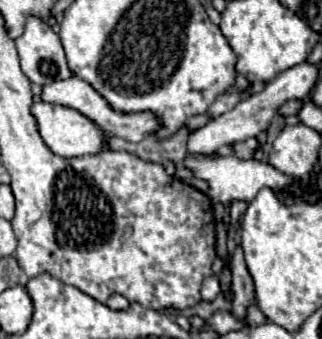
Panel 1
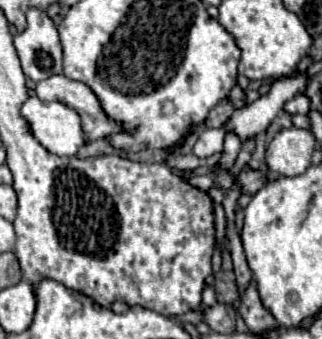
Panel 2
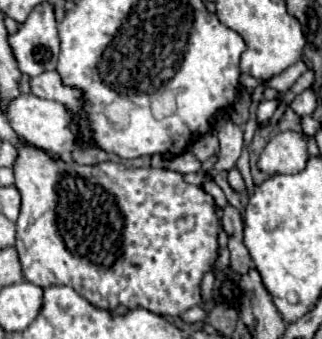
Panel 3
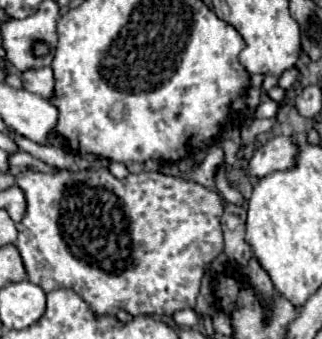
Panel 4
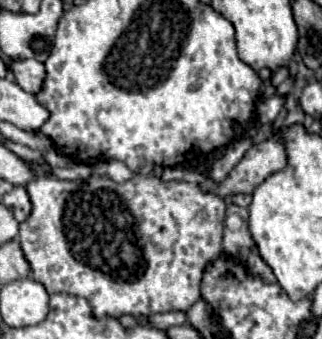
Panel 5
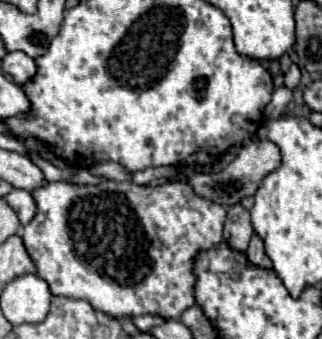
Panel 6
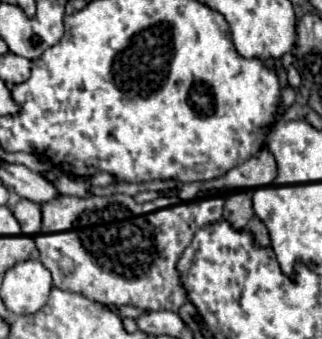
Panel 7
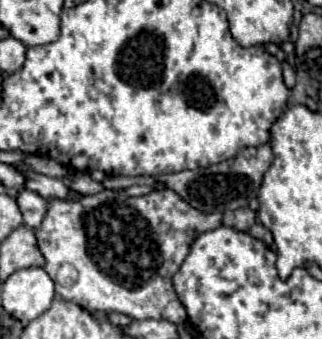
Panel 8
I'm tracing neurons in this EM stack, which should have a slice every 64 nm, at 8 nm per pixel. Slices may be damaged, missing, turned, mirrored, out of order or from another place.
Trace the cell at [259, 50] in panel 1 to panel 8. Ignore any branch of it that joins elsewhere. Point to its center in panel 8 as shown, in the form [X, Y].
[259, 11]

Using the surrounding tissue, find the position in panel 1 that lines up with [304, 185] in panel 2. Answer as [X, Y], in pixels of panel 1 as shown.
[304, 185]

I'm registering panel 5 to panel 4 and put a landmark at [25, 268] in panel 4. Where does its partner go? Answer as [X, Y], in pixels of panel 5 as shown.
[25, 268]

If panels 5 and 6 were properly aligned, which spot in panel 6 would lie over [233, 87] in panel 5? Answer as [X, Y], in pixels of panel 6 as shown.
[233, 87]

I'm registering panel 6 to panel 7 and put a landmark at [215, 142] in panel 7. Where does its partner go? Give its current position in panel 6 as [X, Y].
[214, 130]

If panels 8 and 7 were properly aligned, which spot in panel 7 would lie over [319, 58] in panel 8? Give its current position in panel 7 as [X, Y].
[320, 66]

